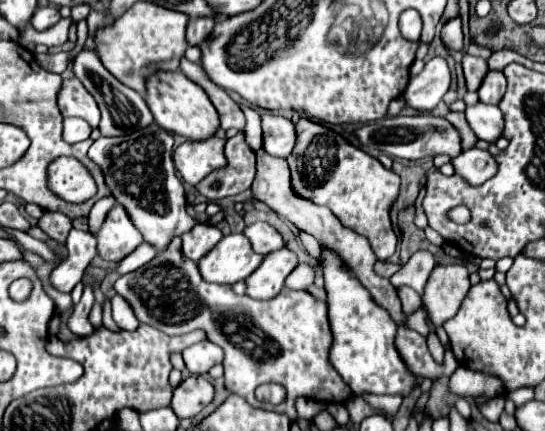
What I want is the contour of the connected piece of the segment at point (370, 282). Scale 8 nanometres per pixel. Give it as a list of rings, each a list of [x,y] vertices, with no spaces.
[[[264,148],[256,150],[256,178],[254,178],[254,184],[252,184],[252,194],[254,194],[258,200],[266,202],[276,214],[288,218],[296,228],[300,228],[300,230],[312,234],[320,244],[324,244],[324,246],[328,246],[328,248],[334,248],[334,250],[340,254],[340,258],[348,264],[348,268],[354,272],[354,276],[372,292],[374,300],[380,302],[380,304],[390,312],[390,316],[396,320],[396,324],[402,322],[404,326],[408,326],[408,328],[420,332],[422,336],[428,336],[430,330],[428,330],[428,326],[426,326],[426,316],[424,316],[424,312],[422,312],[422,310],[416,310],[416,312],[412,312],[412,314],[406,316],[404,310],[402,310],[402,302],[400,302],[400,298],[398,298],[396,288],[390,284],[390,280],[386,280],[386,278],[382,278],[382,276],[378,276],[378,274],[374,272],[374,264],[376,264],[378,258],[374,256],[374,252],[372,252],[368,240],[366,240],[364,236],[352,232],[350,228],[344,228],[344,226],[340,224],[340,220],[338,220],[328,208],[318,206],[318,204],[314,204],[312,200],[304,200],[302,196],[298,196],[298,194],[294,192],[290,180],[292,180],[292,178],[290,178],[290,168],[288,168],[288,162],[286,162],[284,158],[272,156],[272,154],[268,154]]]

